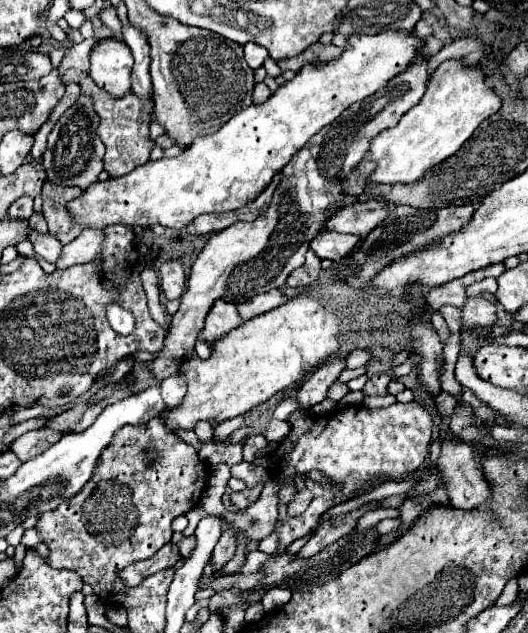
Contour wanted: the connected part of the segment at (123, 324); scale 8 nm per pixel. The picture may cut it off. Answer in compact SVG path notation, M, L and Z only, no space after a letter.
M112 303L108 307L108 321L114 327L114 331L122 333L122 335L130 335L134 331L134 317L130 311L118 307L116 303Z

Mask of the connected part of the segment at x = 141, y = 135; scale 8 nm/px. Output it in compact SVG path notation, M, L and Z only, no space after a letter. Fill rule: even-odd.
M88 73L80 75L80 89L84 95L92 97L94 101L94 111L100 117L100 127L98 127L98 135L102 139L102 143L106 145L106 155L104 155L104 171L108 171L110 177L120 177L130 173L132 169L136 169L138 165L144 165L150 157L150 151L154 147L154 141L150 139L150 117L152 117L152 99L138 99L134 93L128 93L126 97L112 97L110 93L106 93L104 89L100 89L92 77Z

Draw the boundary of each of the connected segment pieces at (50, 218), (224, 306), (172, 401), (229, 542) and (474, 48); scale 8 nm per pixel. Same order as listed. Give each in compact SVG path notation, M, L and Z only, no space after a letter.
M46 183L42 189L42 215L48 221L48 229L52 235L56 233L66 233L74 227L72 217L66 213L66 203L74 197L78 197L82 191L78 187L64 187L64 185L54 185Z
M224 299L214 301L208 317L206 317L206 325L202 329L202 337L210 343L214 343L216 339L220 339L222 335L226 335L230 329L238 327L242 323L236 305L234 303L226 303Z
M180 369L176 375L163 380L161 383L161 395L166 407L178 405L186 394L186 389L186 378L180 373Z
M224 531L212 553L212 567L222 569L222 565L226 565L234 557L234 551L236 551L236 533Z
M464 37L454 39L450 45L444 45L432 59L430 59L430 73L446 59L464 59L466 65L476 65L486 51L486 45L480 37Z

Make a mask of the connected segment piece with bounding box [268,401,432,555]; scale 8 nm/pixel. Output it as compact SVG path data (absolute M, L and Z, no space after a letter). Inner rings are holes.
M416 401L394 403L386 409L366 409L364 405L348 405L326 415L308 415L304 411L292 411L286 421L290 425L290 433L278 443L278 447L272 451L268 459L270 479L280 483L280 515L274 527L278 535L278 549L274 555L282 555L290 543L312 533L320 525L320 519L326 511L330 511L338 503L352 499L368 485L378 481L380 475L402 481L410 473L416 473L430 453L432 417ZM312 469L332 475L336 481L344 481L344 489L322 489L318 483L306 479L304 483L314 493L314 499L300 517L292 519L286 515L286 505L296 493L294 479L298 475L308 475Z

